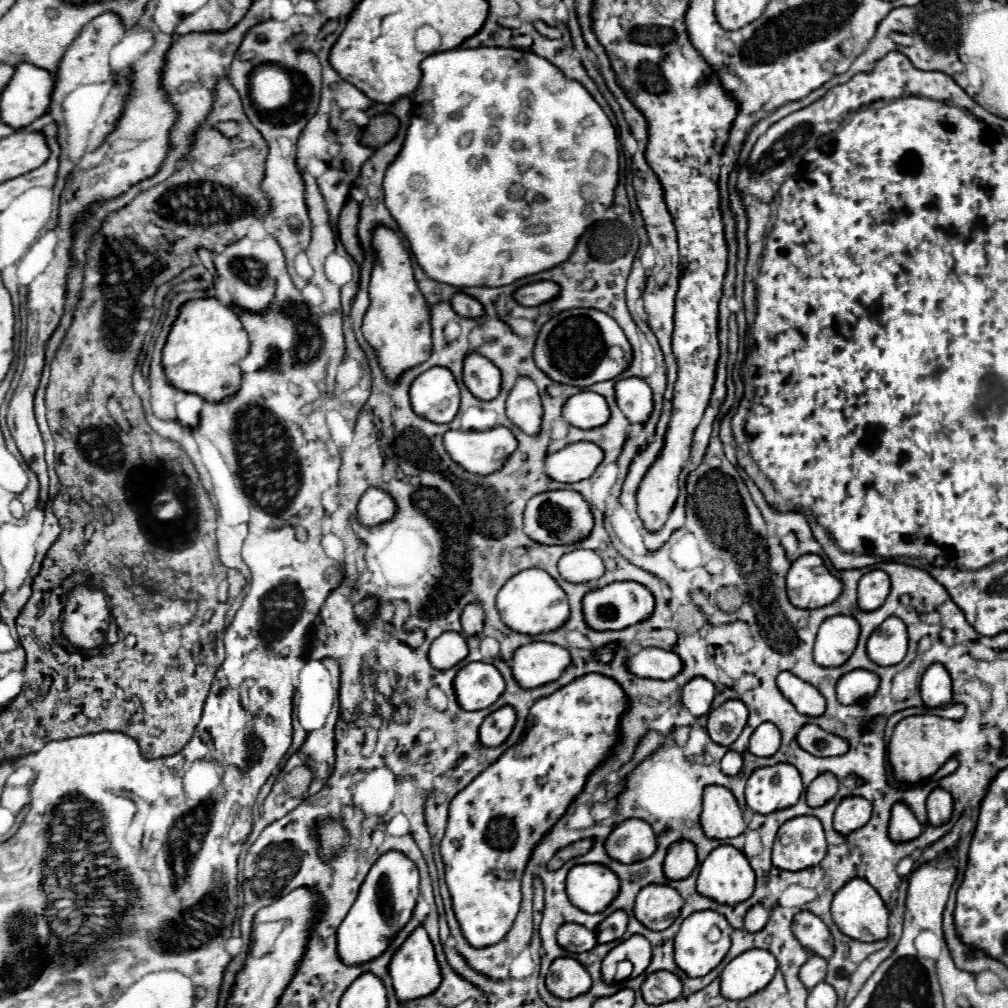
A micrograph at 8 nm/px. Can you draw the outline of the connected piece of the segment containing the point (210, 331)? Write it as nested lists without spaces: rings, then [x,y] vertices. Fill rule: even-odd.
[[[206,297],[190,301],[180,309],[162,353],[162,365],[168,381],[176,389],[196,393],[208,403],[220,403],[222,399],[238,393],[242,381],[238,363],[248,355],[248,351],[250,339],[240,317],[218,299]]]

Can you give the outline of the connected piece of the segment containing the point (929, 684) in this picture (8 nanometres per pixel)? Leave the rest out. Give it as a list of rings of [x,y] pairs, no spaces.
[[[932,663],[920,681],[920,695],[926,707],[946,707],[952,703],[952,679],[942,663]]]

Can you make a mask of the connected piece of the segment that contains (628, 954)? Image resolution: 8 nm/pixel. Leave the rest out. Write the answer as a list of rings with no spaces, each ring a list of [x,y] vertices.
[[[632,935],[630,939],[618,943],[602,961],[602,979],[604,983],[612,985],[614,983],[614,973],[616,973],[616,963],[628,959],[634,965],[632,977],[640,977],[646,967],[650,965],[650,957],[652,957],[652,949],[650,943],[642,937],[642,935]]]

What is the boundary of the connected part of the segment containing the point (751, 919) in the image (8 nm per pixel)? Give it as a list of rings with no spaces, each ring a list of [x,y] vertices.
[[[756,905],[756,907],[752,907],[750,911],[748,911],[748,915],[744,917],[744,929],[746,931],[762,931],[764,929],[764,925],[768,923],[768,917],[770,917],[770,913],[764,909],[764,907],[760,907],[760,905]]]

